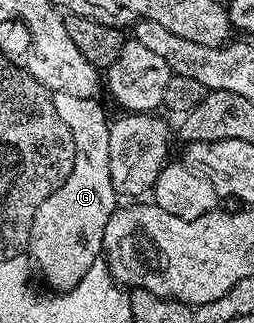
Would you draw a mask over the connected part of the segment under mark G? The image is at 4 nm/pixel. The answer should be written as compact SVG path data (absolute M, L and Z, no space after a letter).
M53 92L55 113L63 117L67 129L71 129L71 141L75 141L75 165L71 165L71 173L67 173L67 181L39 205L35 213L35 221L31 225L31 237L27 254L32 266L41 270L41 275L50 283L54 292L70 291L83 279L83 273L91 269L93 263L102 258L103 233L107 229L107 221L119 206L117 190L111 185L111 165L109 164L109 124L105 119L105 111L97 104L96 98L74 97L72 93Z

